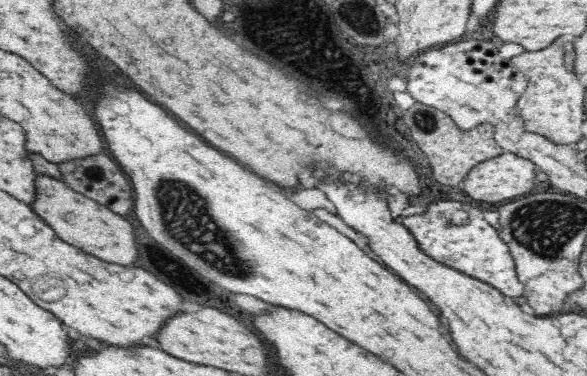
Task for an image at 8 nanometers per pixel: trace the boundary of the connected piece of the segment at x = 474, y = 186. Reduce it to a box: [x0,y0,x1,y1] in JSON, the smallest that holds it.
[462,153,537,204]

